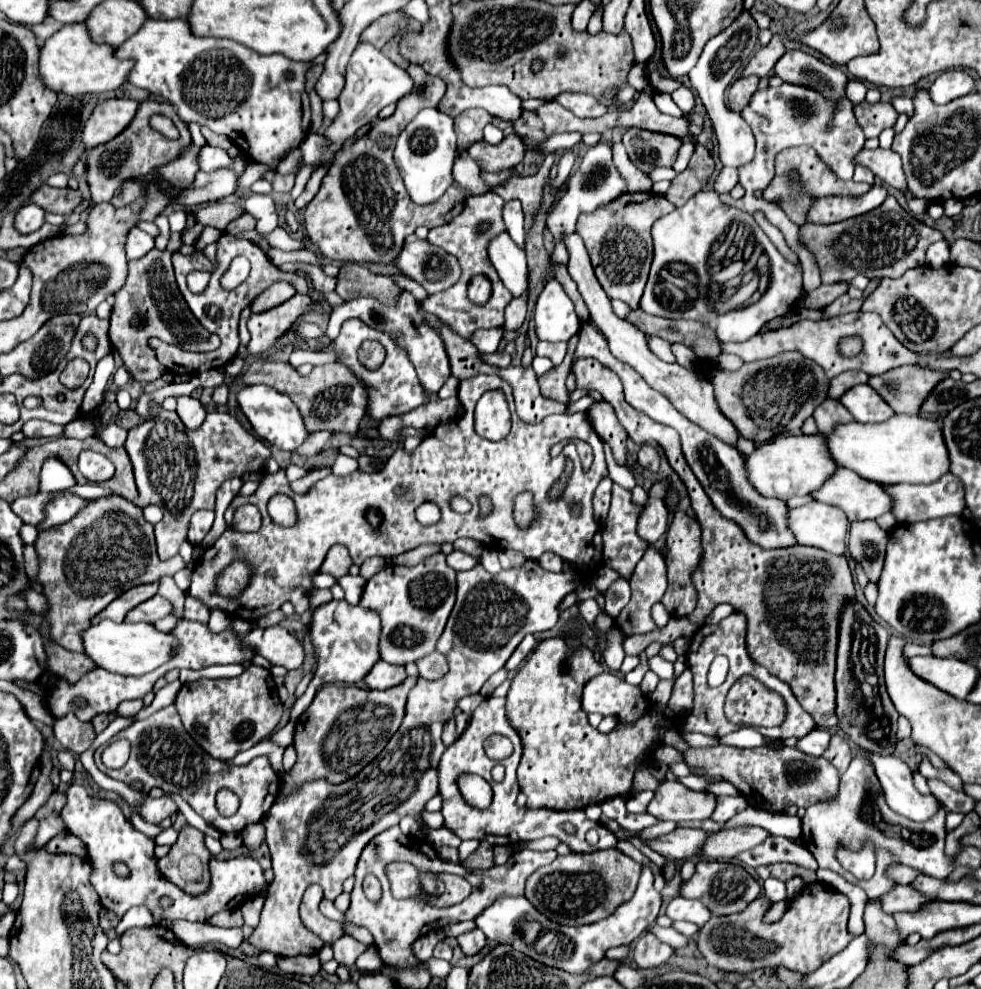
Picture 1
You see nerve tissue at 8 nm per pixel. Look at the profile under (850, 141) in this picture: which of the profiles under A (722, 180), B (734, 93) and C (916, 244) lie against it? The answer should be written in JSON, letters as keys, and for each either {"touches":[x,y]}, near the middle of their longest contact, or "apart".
{"A":{"touches":[737,175]},"B":{"touches":[748,102]},"C":{"touches":[809,253]}}

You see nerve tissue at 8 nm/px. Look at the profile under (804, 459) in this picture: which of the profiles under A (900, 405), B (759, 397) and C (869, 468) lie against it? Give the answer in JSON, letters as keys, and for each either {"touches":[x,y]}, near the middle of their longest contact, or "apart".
{"A":"apart","B":{"touches":[777,435]},"C":{"touches":[828,452]}}

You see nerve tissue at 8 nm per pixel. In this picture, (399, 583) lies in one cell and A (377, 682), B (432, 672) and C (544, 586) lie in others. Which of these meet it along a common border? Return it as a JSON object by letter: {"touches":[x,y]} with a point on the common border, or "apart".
{"A":{"touches":[391,662]},"B":{"touches":[425,655]},"C":{"touches":[450,612]}}

